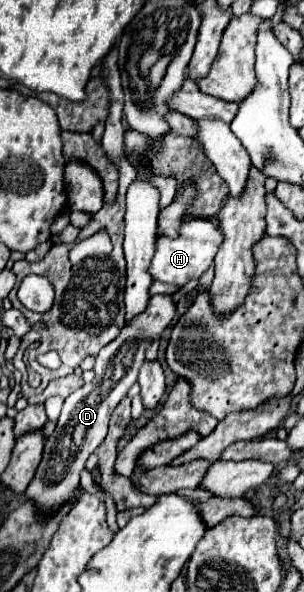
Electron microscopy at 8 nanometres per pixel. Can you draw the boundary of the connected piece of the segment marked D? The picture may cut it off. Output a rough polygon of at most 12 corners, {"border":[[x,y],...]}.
{"border":[[152,297],[66,397],[26,489],[42,517],[74,499],[108,419],[176,305]]}

